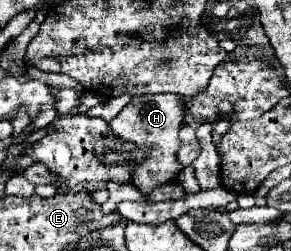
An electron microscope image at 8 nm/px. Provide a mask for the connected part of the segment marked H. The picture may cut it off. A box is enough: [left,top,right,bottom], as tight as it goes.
[110,94,186,194]

